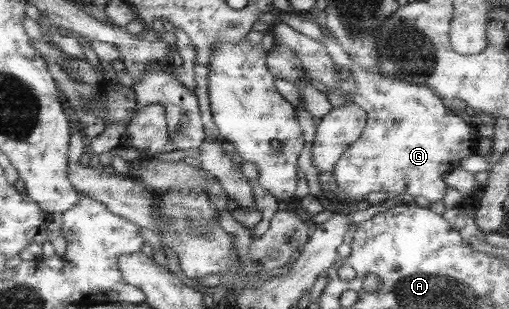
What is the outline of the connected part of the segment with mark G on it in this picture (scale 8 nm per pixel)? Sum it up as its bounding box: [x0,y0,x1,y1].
[323,33,479,204]

